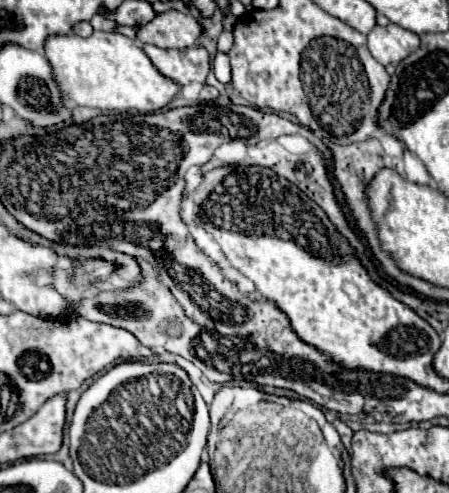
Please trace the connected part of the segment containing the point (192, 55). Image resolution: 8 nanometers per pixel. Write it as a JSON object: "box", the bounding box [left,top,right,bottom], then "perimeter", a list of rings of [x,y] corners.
{"box":[143,44,211,86],"perimeter":[[[143,44],[143,52],[165,78],[177,82],[179,86],[185,86],[189,82],[205,82],[211,68],[209,54],[201,46],[165,50],[153,44]]]}

